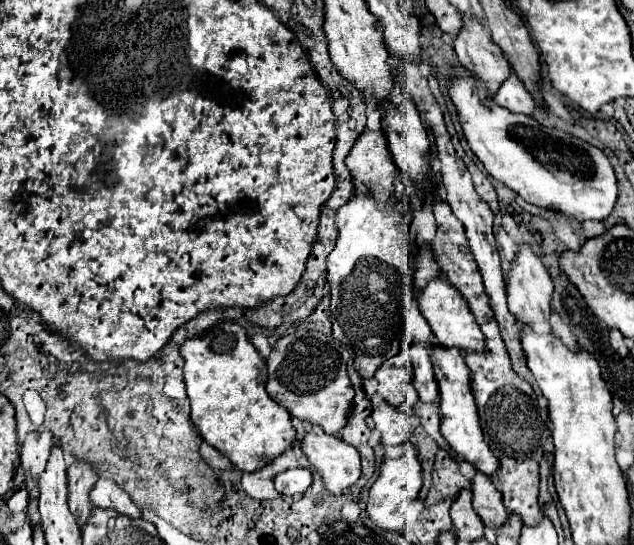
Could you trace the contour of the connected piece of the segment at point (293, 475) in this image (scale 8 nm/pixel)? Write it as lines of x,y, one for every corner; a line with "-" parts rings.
291,468
275,476
275,488
283,496
303,494
311,486
311,470
309,468

